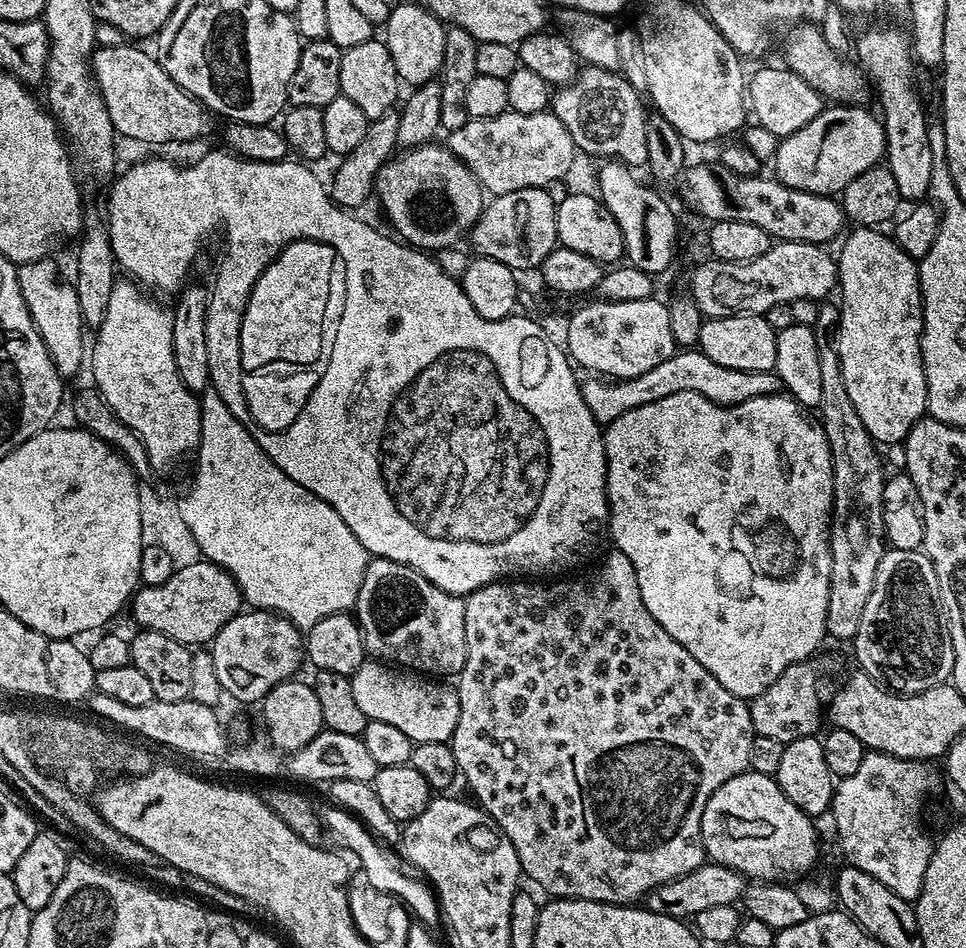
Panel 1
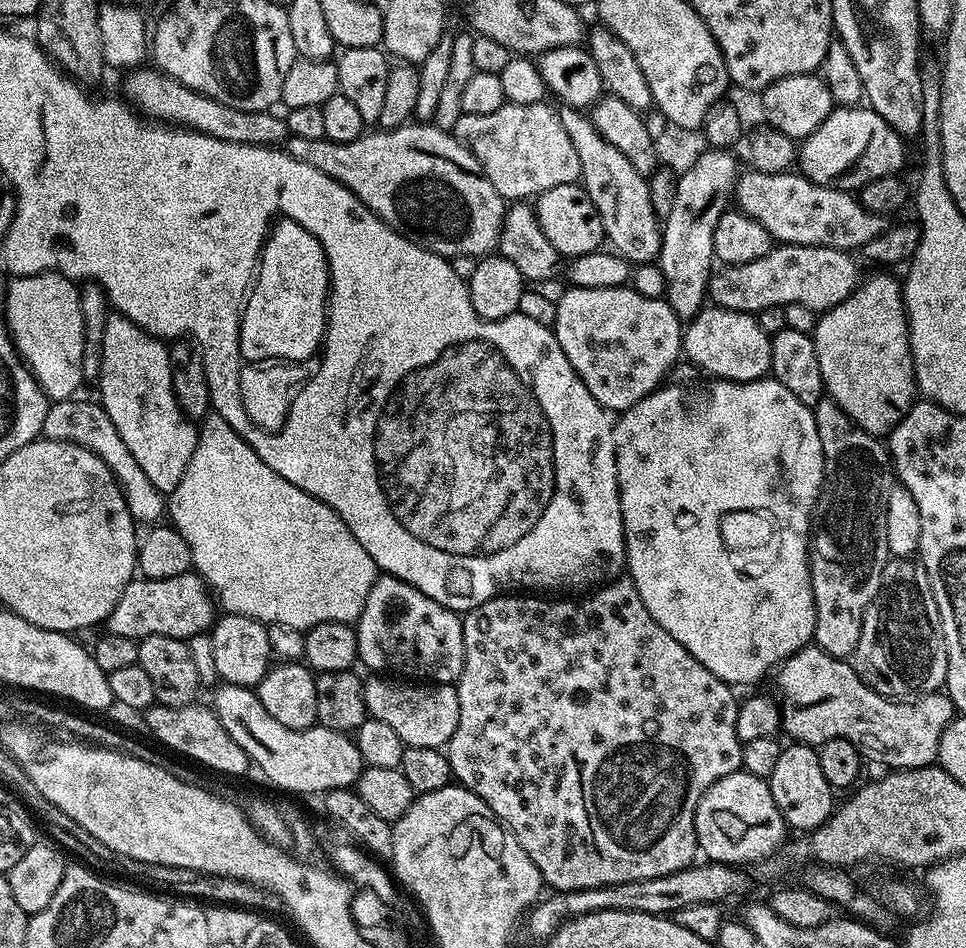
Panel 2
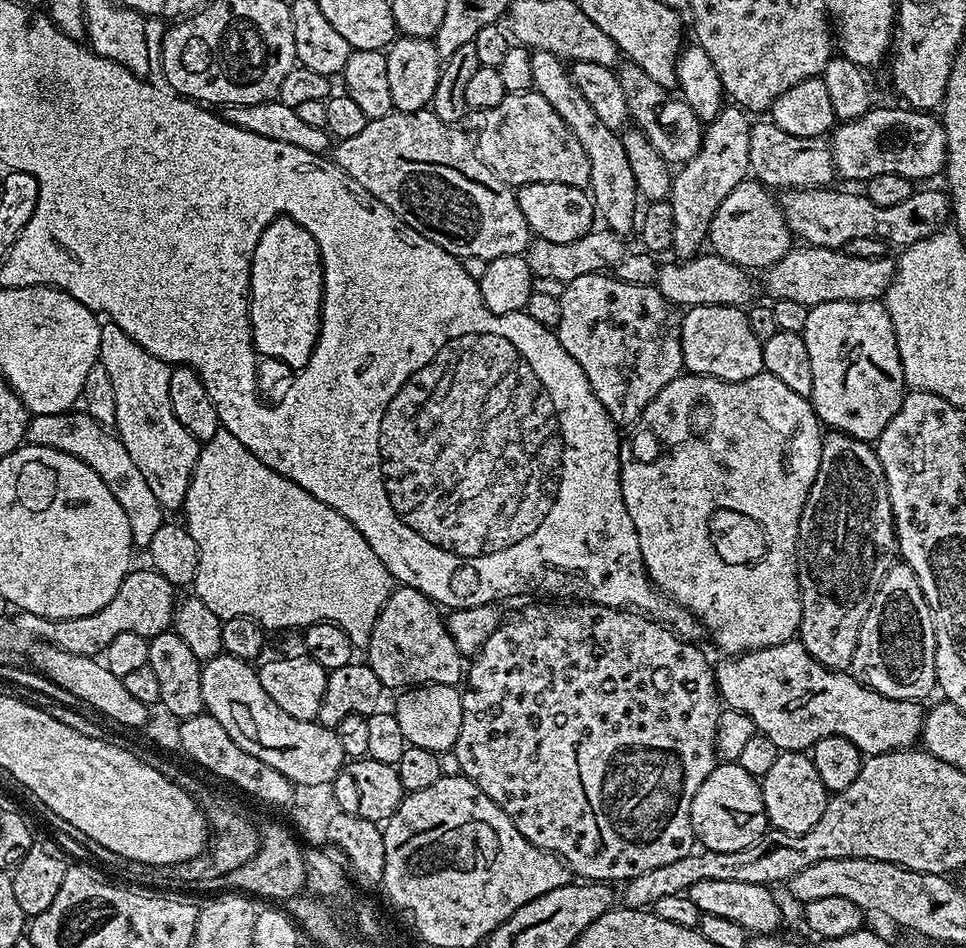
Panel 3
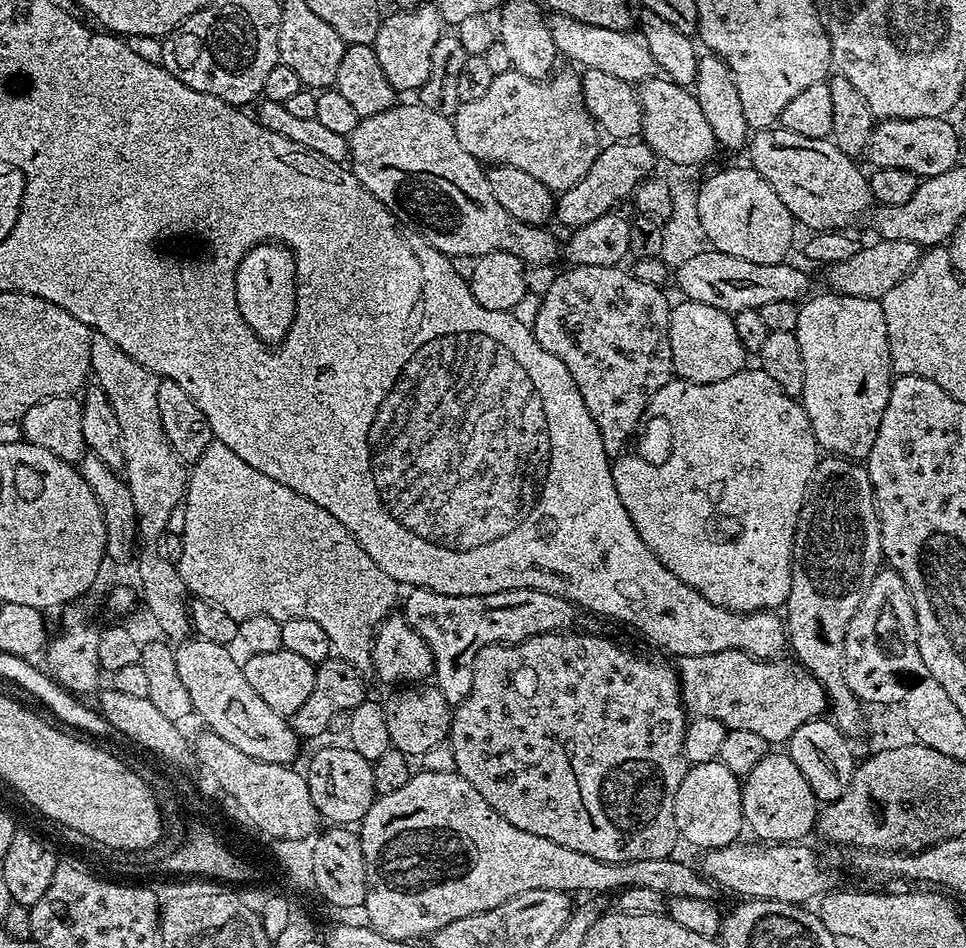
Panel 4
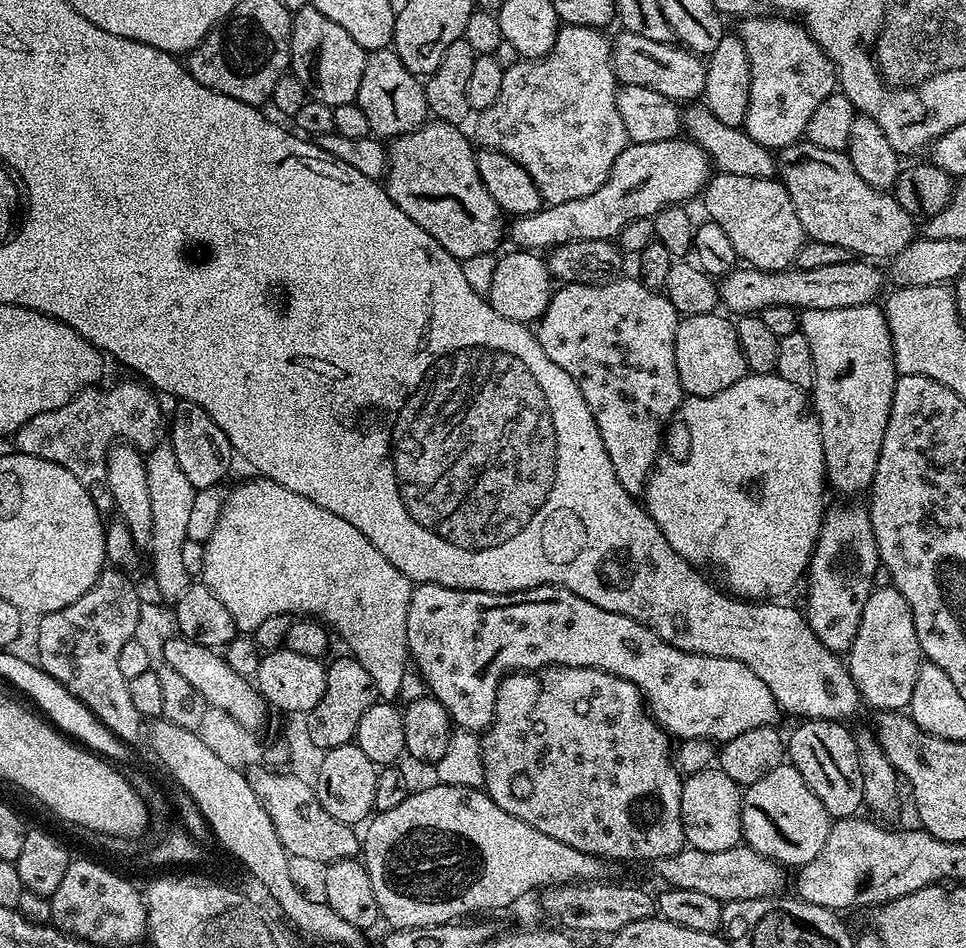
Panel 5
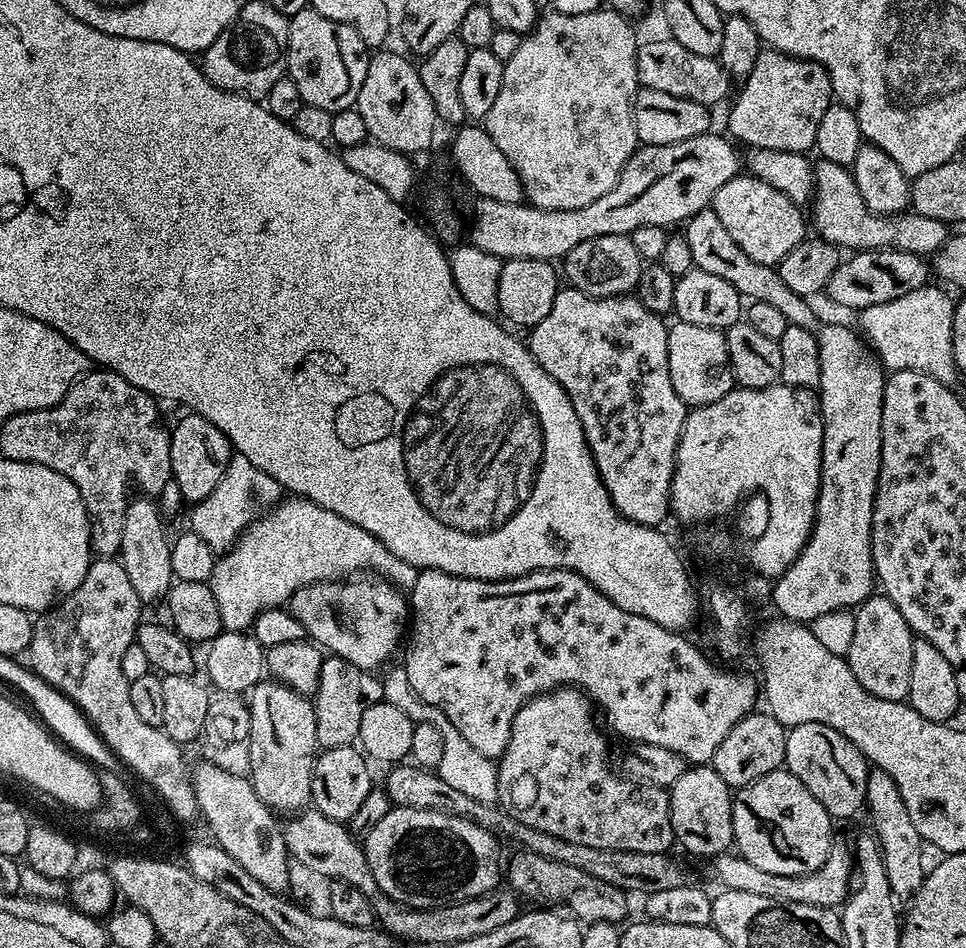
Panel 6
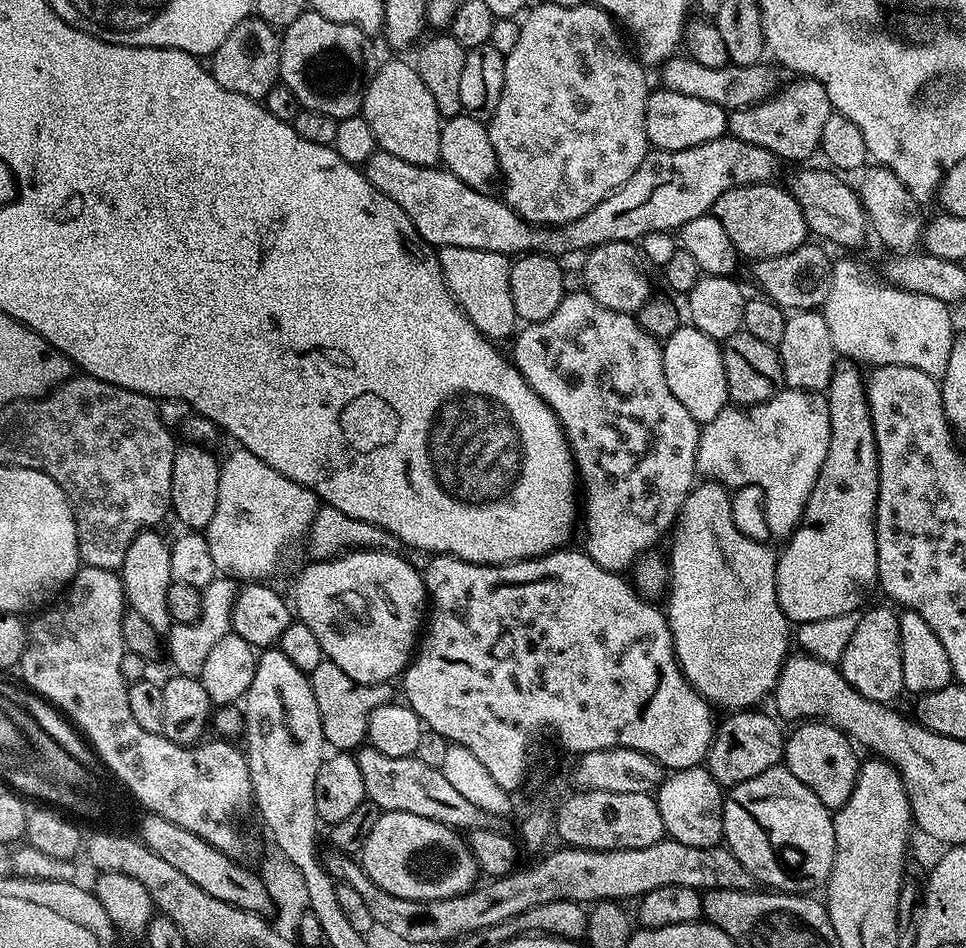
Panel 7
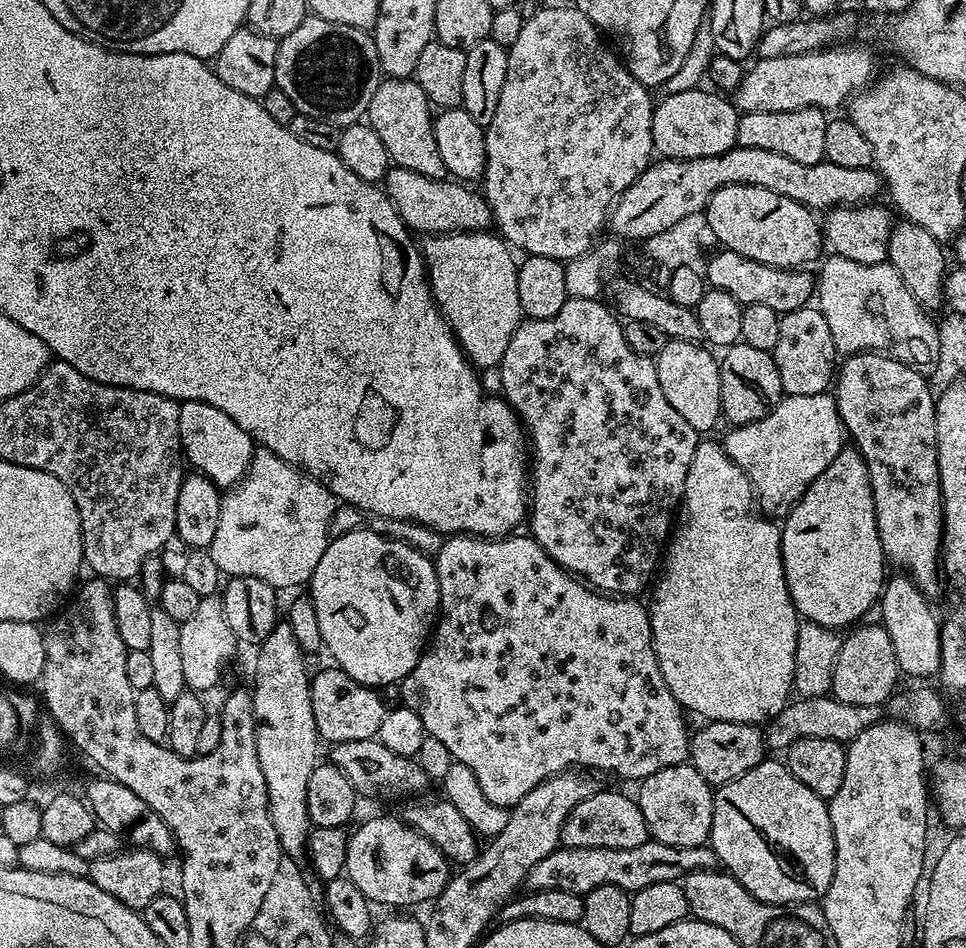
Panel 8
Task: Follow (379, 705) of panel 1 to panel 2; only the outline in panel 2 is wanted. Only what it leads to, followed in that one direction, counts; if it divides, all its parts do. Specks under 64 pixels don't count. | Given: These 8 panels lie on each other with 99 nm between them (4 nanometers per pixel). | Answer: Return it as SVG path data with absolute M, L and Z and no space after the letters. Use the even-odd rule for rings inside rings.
M396 678L364 680L364 697L371 719L386 722L409 748L426 746L443 749L458 726L458 694L450 684L401 682Z

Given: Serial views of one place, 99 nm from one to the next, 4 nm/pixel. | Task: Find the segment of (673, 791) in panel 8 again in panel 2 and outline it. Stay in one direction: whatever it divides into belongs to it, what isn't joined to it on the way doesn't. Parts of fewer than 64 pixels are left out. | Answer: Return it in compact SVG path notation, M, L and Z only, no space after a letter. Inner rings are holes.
M731 772L702 794L696 807L696 842L709 861L733 866L755 865L785 843L786 825L767 780L745 772Z

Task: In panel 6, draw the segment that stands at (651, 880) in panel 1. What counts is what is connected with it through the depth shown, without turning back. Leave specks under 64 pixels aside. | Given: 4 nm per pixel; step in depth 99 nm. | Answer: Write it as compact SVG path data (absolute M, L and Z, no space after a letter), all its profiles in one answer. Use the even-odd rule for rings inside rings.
M561 686L552 689L551 692L542 692L539 696L530 698L514 714L514 726L510 730L510 742L496 765L498 770L498 804L504 811L509 812L518 822L530 826L534 830L542 830L546 834L554 834L554 838L562 838L566 842L578 842L582 846L590 846L598 850L638 850L642 854L654 854L655 852L668 852L674 844L672 835L672 823L670 822L670 802L668 793L663 788L656 788L653 784L633 782L627 778L621 778L608 765L608 740L600 733L601 725L592 721L594 705L585 692L581 692L576 686Z

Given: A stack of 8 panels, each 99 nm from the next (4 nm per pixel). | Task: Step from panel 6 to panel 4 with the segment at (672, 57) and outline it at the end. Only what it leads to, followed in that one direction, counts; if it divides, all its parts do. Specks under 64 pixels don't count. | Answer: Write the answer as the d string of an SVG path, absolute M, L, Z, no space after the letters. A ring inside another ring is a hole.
M561 15L560 21L555 21L554 31L556 34L556 45L560 51L561 57L566 61L573 60L576 64L581 64L584 70L602 70L602 74L611 74L613 78L622 78L622 82L639 86L645 80L651 80L657 75L658 61L654 58L654 54L648 49L648 45L639 35L631 36L631 31L625 30L606 30L606 26L590 26L586 22L578 22L574 18Z

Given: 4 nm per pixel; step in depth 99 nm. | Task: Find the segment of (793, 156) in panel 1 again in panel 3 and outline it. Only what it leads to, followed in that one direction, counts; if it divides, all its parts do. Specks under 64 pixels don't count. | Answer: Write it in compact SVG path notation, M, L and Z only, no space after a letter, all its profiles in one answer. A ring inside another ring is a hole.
M873 107L862 119L845 120L831 133L832 161L841 177L866 182L878 174L902 174L902 178L919 182L945 171L948 138L943 123L931 111L899 107Z

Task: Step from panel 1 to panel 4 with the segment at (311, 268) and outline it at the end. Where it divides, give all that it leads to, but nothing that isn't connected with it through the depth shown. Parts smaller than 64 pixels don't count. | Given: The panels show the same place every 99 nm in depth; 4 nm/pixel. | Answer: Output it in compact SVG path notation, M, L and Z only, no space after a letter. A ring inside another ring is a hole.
M275 242L256 247L236 271L236 297L239 309L260 340L278 346L291 330L298 310L298 267L291 249ZM297 288L297 290L296 290Z

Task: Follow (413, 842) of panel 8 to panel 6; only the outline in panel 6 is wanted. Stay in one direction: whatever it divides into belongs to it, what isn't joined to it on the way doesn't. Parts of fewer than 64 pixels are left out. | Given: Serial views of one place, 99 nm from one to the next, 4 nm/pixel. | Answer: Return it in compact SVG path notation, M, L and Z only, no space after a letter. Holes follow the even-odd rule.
M393 807L392 812L363 837L362 843L374 882L378 882L388 897L406 908L445 908L448 904L491 892L502 880L502 856L500 860L497 837L472 820L449 812Z

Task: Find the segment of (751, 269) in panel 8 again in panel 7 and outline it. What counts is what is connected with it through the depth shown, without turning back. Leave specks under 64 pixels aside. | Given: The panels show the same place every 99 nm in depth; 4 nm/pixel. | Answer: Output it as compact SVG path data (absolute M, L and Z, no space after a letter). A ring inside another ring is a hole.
M816 242L799 244L790 254L778 254L770 258L762 258L751 266L752 276L761 293L772 300L778 307L793 312L811 312L823 309L832 285L833 257L828 257L829 249Z

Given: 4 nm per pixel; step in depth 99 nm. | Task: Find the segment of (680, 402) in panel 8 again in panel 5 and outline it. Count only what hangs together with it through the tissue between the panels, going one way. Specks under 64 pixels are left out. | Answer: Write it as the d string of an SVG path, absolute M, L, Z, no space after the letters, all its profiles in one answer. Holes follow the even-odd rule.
M707 312L697 316L686 316L676 327L674 358L678 366L681 389L688 396L713 396L726 386L734 386L748 372L742 346L736 337L733 321L727 315Z

